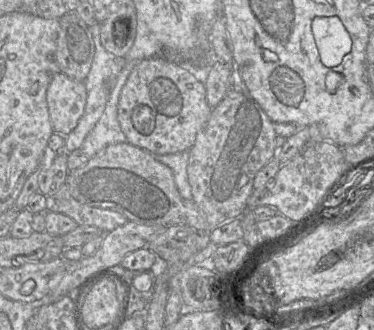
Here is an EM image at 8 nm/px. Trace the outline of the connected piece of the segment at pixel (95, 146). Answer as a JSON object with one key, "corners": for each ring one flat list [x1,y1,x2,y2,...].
{"corners":[[116,81,101,118,85,138,81,150,92,158,105,147,127,142,118,121,118,103,125,83]]}

